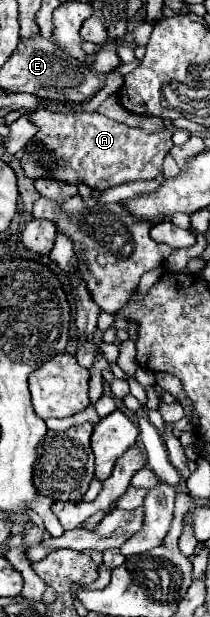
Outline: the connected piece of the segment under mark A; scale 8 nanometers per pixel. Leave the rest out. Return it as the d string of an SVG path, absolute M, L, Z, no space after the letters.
M36 110L30 122L38 128L36 136L24 146L20 166L30 180L60 180L68 184L86 184L92 190L108 190L130 180L154 180L162 172L162 160L172 144L172 128L144 132L130 128L100 112L54 114Z

